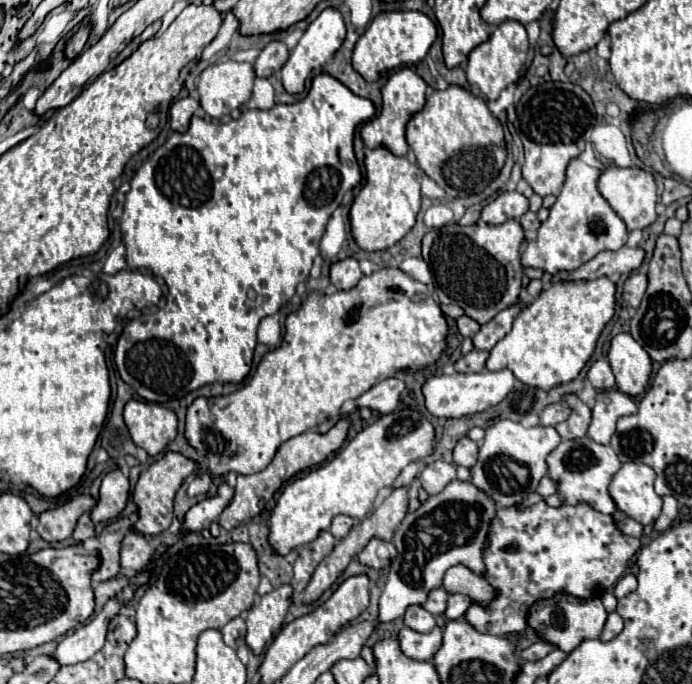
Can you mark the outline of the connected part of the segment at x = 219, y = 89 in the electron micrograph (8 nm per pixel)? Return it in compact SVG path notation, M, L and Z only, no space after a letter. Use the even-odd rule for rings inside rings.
M224 61L206 67L198 81L202 109L212 119L220 119L242 107L252 95L254 77L256 75L250 63Z

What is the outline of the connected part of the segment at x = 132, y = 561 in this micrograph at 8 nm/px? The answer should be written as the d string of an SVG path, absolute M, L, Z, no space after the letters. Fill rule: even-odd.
M130 531L130 533L124 537L124 541L122 541L120 557L122 557L122 567L140 571L140 569L144 569L146 563L150 561L152 549L150 549L150 545L148 545L148 541L144 539L142 533Z

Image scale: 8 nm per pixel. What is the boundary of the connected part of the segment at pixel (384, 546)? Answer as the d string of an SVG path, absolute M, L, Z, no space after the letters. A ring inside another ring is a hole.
M372 539L360 553L358 553L358 561L362 565L368 565L372 569L386 569L392 561L392 557L396 557L396 549L392 543L382 541L382 539Z

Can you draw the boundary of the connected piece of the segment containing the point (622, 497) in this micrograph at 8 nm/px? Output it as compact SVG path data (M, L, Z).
M624 463L612 477L610 495L620 511L642 525L660 515L662 499L654 493L654 469L644 463Z

